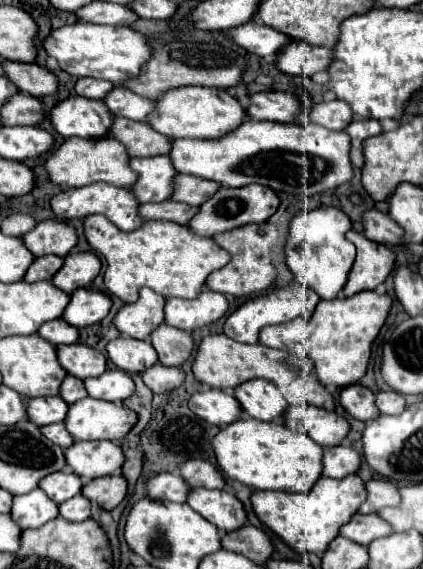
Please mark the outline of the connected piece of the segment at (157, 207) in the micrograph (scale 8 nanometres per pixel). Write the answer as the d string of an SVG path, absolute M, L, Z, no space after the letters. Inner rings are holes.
M162 201L162 203L146 203L138 207L138 215L144 221L150 219L164 219L164 221L174 221L180 225L186 225L194 215L196 215L196 207L184 205L184 203L176 203L176 201Z

